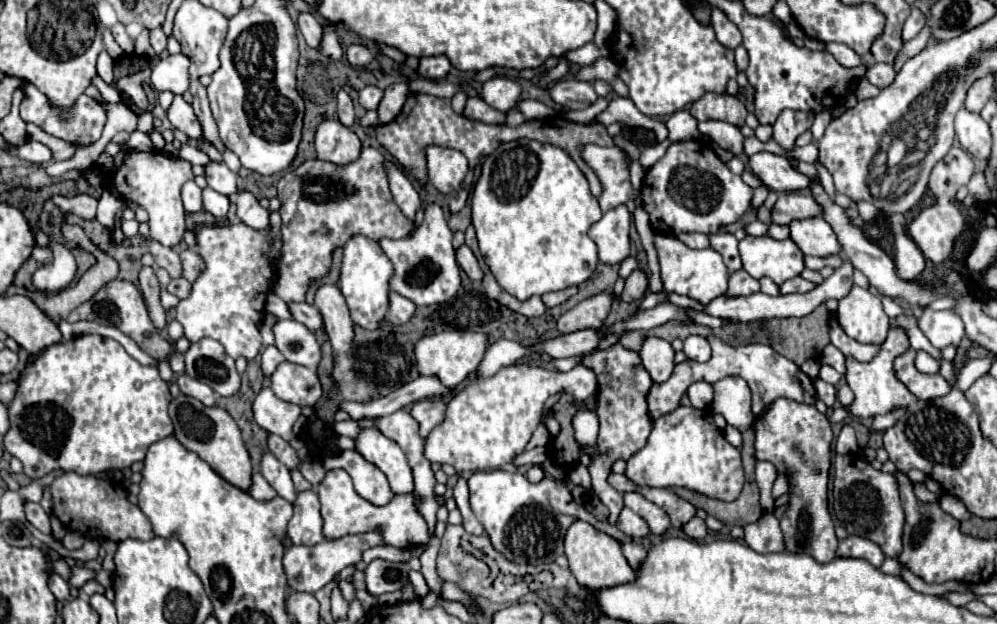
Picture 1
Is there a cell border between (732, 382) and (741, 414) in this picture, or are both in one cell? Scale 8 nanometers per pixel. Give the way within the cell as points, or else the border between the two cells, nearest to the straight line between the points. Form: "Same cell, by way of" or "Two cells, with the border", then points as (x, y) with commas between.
Same cell, by way of (733, 398)

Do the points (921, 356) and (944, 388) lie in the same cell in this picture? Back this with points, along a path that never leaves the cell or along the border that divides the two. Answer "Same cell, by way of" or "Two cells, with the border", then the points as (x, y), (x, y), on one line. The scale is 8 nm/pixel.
Two cells, with the border (914, 352), (915, 367), (916, 370), (918, 370), (918, 372), (922, 372), (922, 374), (925, 375), (936, 375), (939, 373)

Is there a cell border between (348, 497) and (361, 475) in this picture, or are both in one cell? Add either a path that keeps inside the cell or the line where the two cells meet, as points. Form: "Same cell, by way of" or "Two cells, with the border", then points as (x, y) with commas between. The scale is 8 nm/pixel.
Two cells, with the border (333, 470), (346, 470), (350, 478), (352, 478), (356, 492), (362, 498), (368, 500), (368, 502), (376, 504), (376, 506)

